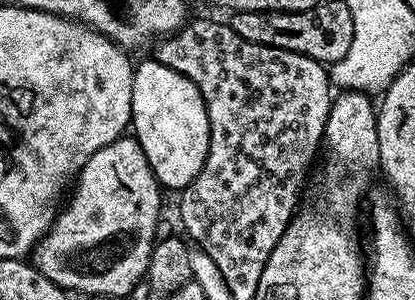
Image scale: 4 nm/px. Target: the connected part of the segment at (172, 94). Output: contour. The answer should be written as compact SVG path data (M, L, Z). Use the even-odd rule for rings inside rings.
M154 60L135 66L131 126L160 187L181 192L201 172L209 152L209 116L201 92L181 72Z

